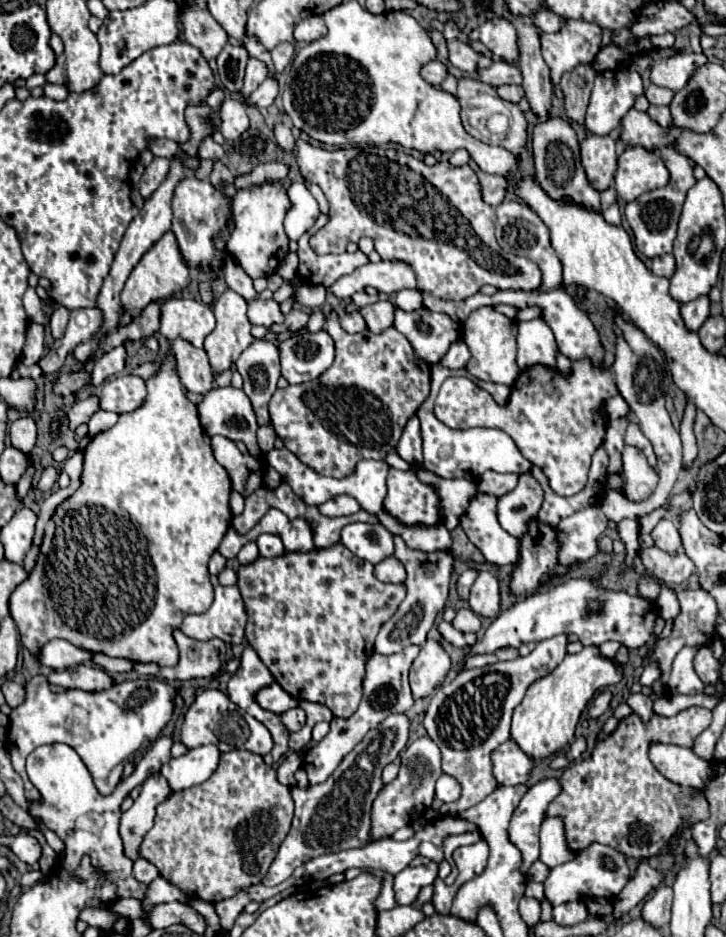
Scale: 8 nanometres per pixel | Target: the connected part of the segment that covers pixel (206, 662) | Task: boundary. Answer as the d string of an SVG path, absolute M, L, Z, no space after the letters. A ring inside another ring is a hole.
M177 629L177 645L179 645L179 663L175 667L161 667L157 663L135 663L133 671L143 677L157 677L161 681L175 679L199 679L213 677L226 662L226 645L214 638L205 643L185 637Z

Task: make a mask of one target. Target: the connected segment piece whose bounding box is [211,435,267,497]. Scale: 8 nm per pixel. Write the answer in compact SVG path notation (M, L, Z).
M221 435L211 439L215 459L225 467L231 477L231 487L239 491L243 497L249 497L255 489L261 487L265 475L265 461L255 459L251 455L243 455L237 445Z

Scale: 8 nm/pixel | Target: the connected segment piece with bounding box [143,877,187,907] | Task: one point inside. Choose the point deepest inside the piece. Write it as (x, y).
(160, 891)

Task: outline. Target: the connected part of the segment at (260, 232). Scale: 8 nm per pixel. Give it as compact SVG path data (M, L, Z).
M281 183L259 185L259 189L241 189L233 197L233 217L235 217L235 231L227 243L227 251L231 257L245 269L251 279L269 277L275 273L277 265L283 261L287 251L287 235L283 229L283 217L291 201L287 201L287 191Z

